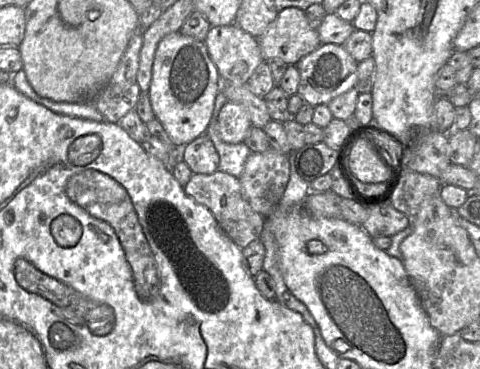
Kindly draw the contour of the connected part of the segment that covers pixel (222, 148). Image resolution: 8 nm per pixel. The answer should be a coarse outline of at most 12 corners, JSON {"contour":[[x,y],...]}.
{"contour":[[216,95],[206,134],[219,154],[218,170],[239,178],[252,151],[244,143],[219,137],[217,119],[228,101]]}

